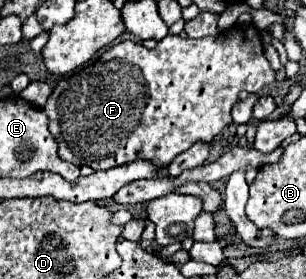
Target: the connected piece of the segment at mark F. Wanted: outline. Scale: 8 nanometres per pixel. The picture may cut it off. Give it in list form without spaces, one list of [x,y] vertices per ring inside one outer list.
[[[237,24],[237,28],[229,28],[225,32],[221,32],[219,36],[215,38],[203,38],[203,40],[191,40],[191,38],[183,38],[183,36],[175,36],[175,34],[167,34],[153,50],[147,50],[145,46],[141,46],[139,42],[133,42],[133,40],[123,40],[119,44],[113,44],[111,48],[103,50],[101,56],[83,66],[81,72],[73,72],[71,76],[63,78],[61,82],[57,82],[57,86],[53,88],[53,94],[47,98],[43,110],[45,114],[49,116],[49,126],[51,126],[51,134],[53,138],[57,140],[59,144],[59,156],[67,162],[73,162],[77,166],[91,166],[93,170],[109,170],[113,166],[123,166],[127,162],[133,162],[137,158],[143,158],[143,160],[151,160],[155,162],[157,166],[169,166],[171,160],[181,154],[183,150],[187,150],[193,142],[197,140],[203,140],[203,142],[211,142],[217,134],[221,134],[221,130],[225,126],[229,126],[233,120],[231,120],[231,108],[233,104],[237,102],[237,96],[241,90],[247,90],[247,92],[257,92],[261,90],[263,86],[271,84],[275,80],[275,70],[271,68],[269,60],[263,56],[263,44],[261,44],[261,36],[259,36],[259,30],[257,28],[239,28],[241,24]]]

